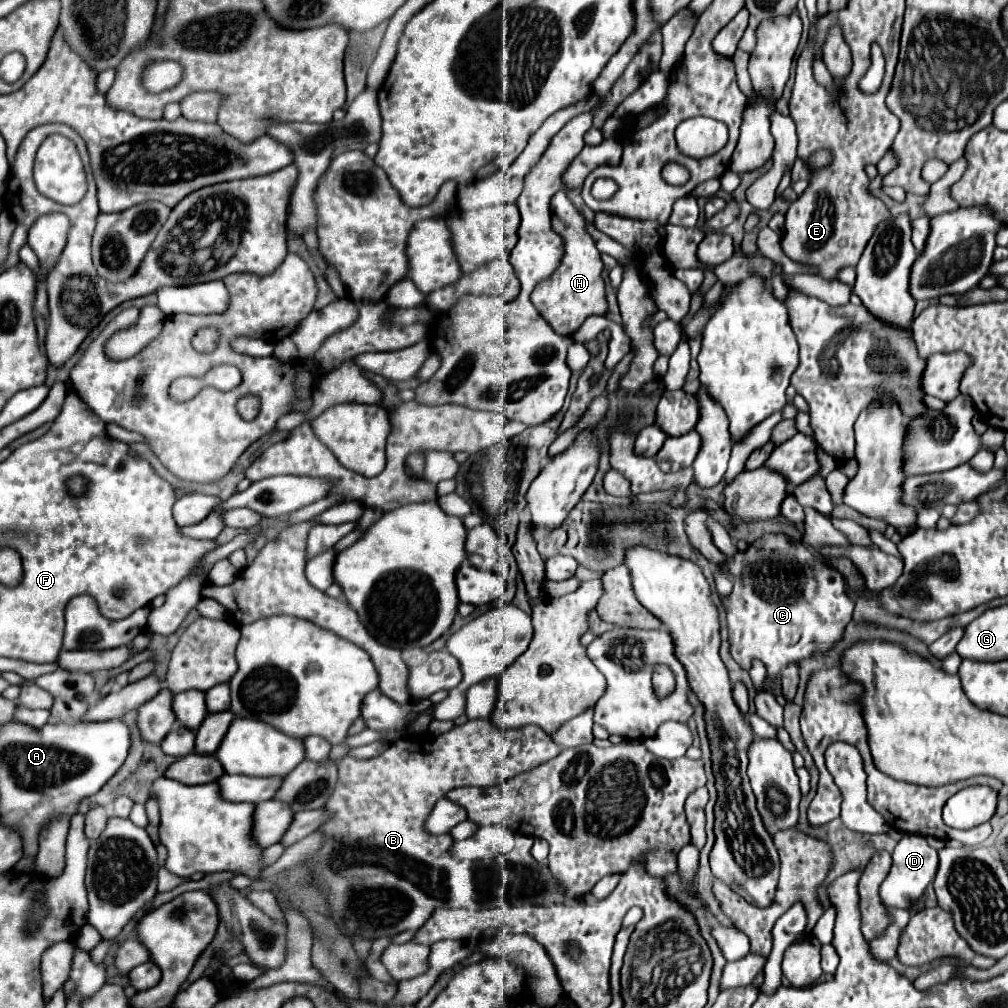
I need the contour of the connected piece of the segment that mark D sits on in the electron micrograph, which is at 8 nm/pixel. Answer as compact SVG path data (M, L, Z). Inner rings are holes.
M903 834L899 844L893 850L893 866L887 874L887 878L879 886L879 898L885 906L911 910L911 906L921 898L923 890L933 882L937 872L937 850L933 850L925 836L921 834Z

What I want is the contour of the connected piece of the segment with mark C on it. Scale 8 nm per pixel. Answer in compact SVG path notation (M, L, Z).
M785 538L801 554L799 560L767 558L759 564L743 562L737 578L739 590L733 590L731 596L721 600L727 612L729 652L733 660L743 670L751 670L753 660L761 660L769 682L779 678L789 664L835 648L843 638L855 608L853 600L845 594L843 576L823 564L817 556L807 554L799 540Z

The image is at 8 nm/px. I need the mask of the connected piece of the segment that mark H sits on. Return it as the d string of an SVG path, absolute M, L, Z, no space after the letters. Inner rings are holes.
M559 190L551 198L551 212L553 212L553 230L563 238L565 254L561 258L559 268L553 272L553 276L541 280L533 294L531 302L539 310L539 314L557 330L557 334L571 336L587 316L593 314L605 314L607 302L605 302L605 282L601 278L601 254L593 246L593 238L585 232L585 218L581 212L571 204L565 190Z

